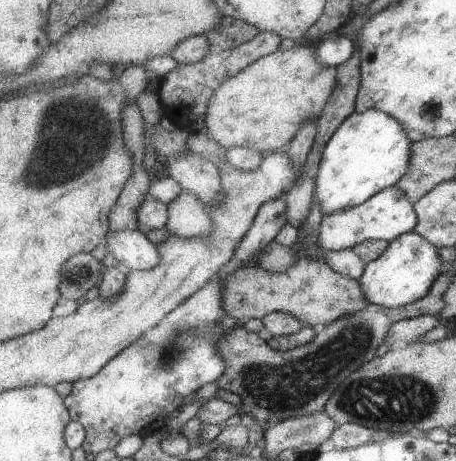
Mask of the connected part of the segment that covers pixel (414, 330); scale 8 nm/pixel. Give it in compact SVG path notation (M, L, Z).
M431 314L404 319L392 326L387 344L392 347L415 343L417 340L421 340L425 334L434 330L440 322L437 315Z

